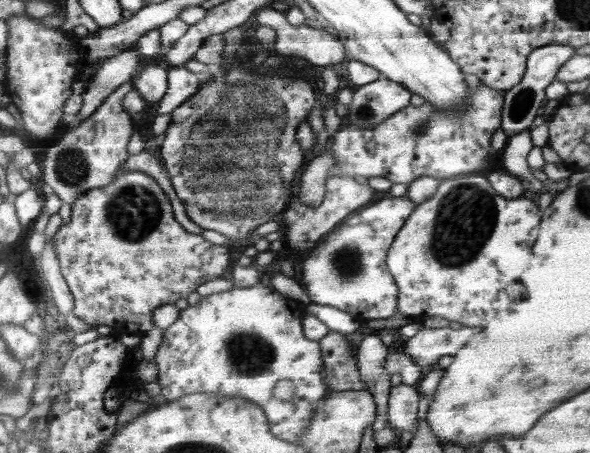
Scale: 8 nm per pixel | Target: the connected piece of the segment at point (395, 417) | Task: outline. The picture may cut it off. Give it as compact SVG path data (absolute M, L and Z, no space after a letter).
M399 384L392 386L387 401L387 418L390 428L400 431L417 432L417 409L419 406L419 393L416 386Z

